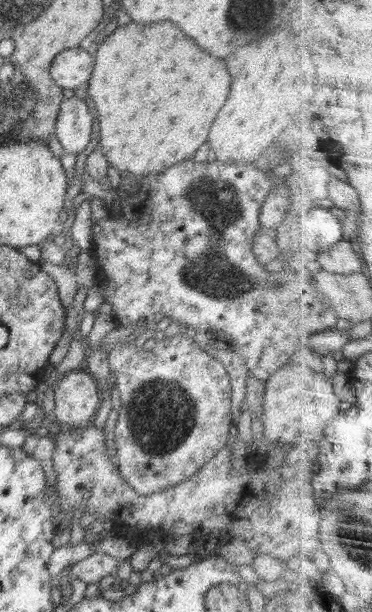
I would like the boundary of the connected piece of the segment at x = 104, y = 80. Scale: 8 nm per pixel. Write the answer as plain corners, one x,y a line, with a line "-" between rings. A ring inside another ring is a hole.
167,20
118,26
98,46
92,74
87,92
95,102
101,130
98,149
119,172
129,172
137,179
151,173
159,174
197,152
197,148
207,140
211,124
229,96
231,84
225,62
201,50

